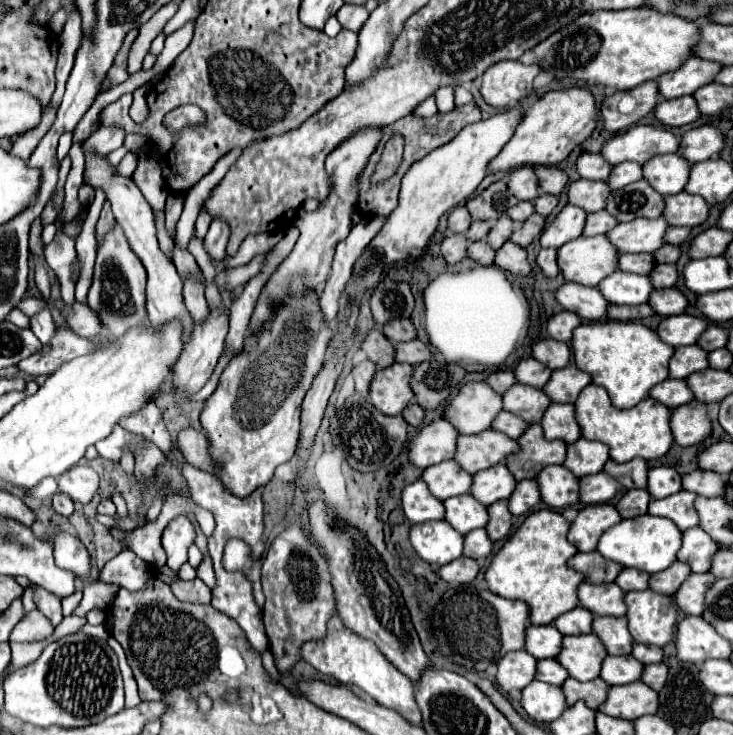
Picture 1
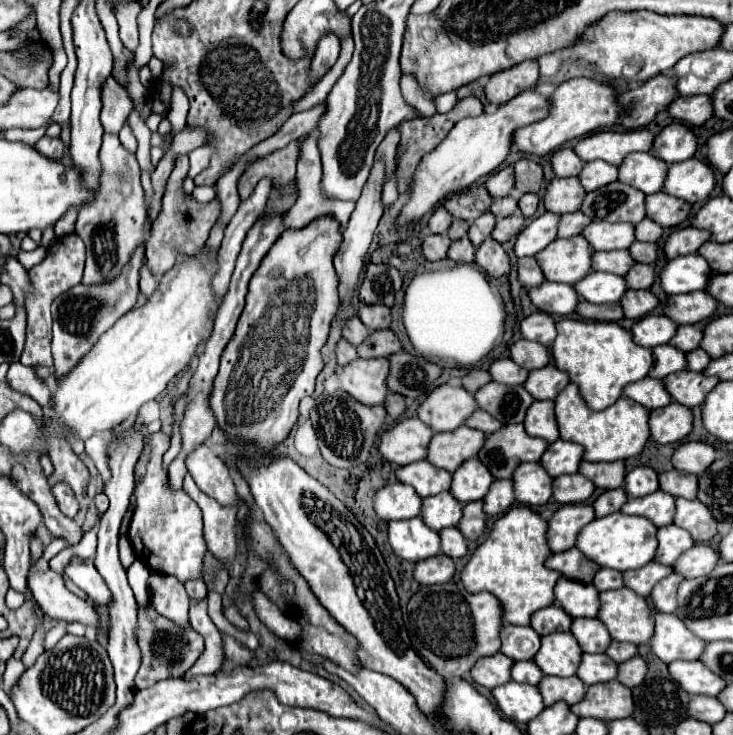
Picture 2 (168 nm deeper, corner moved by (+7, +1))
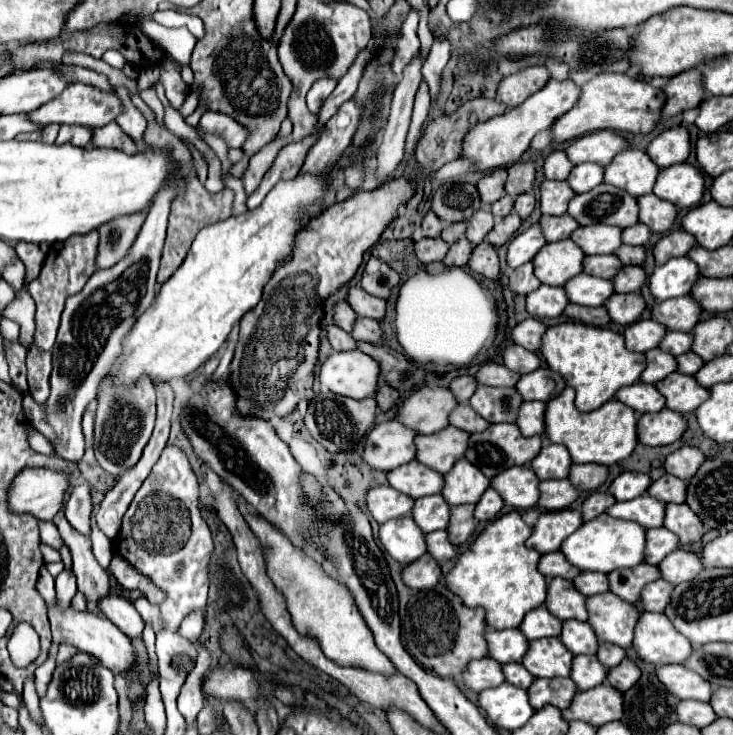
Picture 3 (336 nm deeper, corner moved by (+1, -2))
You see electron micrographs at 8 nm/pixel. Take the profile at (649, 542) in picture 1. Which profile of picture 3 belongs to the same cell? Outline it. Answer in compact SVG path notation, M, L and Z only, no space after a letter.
M605 513L595 517L593 521L585 521L575 533L571 533L559 547L565 559L581 571L599 571L611 573L623 567L635 567L643 563L643 545L645 545L645 529L639 523L623 521L607 517Z

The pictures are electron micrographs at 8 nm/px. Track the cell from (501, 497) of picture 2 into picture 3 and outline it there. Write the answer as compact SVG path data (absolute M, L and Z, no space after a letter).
M489 487L489 489L481 495L481 499L477 501L475 511L473 511L473 517L475 517L477 521L481 521L481 523L491 521L491 519L497 517L497 513L501 511L501 507L503 507L503 499Z

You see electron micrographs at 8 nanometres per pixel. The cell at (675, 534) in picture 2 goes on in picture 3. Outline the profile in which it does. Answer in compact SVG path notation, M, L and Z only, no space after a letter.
M647 529L645 531L645 563L657 565L663 557L667 557L671 551L679 547L679 539L669 529Z

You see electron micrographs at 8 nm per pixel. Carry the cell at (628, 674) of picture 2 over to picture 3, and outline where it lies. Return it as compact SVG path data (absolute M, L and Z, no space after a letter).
M623 659L619 665L615 665L607 671L607 683L623 693L623 691L631 689L631 685L635 685L635 681L639 681L639 673L641 673L639 667L631 659Z

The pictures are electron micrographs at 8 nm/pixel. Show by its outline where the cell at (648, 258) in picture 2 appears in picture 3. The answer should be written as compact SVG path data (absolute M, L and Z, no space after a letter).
M621 245L615 255L623 265L643 265L645 261L645 249L643 247L633 247L633 245Z

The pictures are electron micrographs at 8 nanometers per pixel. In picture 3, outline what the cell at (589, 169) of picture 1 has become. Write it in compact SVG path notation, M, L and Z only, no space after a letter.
M553 151L543 161L543 175L545 179L565 179L567 173L573 169L571 161L563 151Z

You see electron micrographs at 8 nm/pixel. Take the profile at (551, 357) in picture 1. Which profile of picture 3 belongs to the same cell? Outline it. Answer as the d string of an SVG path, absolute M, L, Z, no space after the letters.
M507 345L501 353L503 357L503 365L515 373L531 373L541 365L541 359L537 357L537 353L523 349L521 345Z

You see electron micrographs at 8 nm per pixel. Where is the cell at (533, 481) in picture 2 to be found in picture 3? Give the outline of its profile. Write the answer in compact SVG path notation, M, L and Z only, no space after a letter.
M511 467L491 479L491 489L495 489L503 503L509 507L529 509L537 505L539 479L529 467Z

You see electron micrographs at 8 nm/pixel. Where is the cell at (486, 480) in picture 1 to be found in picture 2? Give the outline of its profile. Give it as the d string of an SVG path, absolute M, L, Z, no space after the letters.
M471 458L469 462L461 464L461 470L453 472L451 492L463 504L473 500L483 500L489 494L493 482L495 478L487 470L487 466L479 462L479 458Z

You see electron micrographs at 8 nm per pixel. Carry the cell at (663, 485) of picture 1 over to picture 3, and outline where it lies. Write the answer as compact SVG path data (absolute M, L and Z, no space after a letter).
M625 471L611 481L609 493L615 497L615 501L629 501L629 499L635 499L635 497L643 495L649 485L651 485L649 475Z

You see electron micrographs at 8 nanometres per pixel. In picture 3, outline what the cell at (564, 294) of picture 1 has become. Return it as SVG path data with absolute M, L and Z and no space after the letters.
M541 285L533 293L527 295L525 309L531 317L543 319L543 317L559 317L567 305L567 295L563 293L563 287L547 287Z

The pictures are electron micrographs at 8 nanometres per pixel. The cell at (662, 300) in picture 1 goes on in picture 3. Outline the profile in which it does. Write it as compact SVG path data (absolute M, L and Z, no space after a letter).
M625 293L625 295L611 295L605 303L605 309L613 323L631 325L639 319L645 309L645 303L639 293Z

